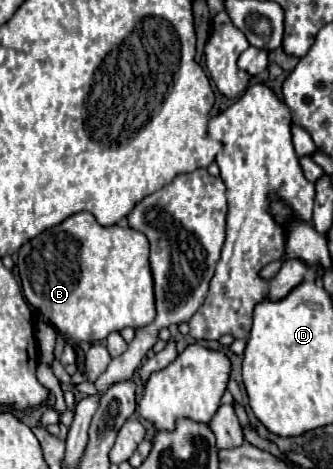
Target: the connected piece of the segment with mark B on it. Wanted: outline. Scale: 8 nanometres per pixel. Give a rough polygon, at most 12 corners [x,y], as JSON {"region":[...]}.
{"region":[[77,212],[23,244],[71,342],[155,318],[149,240]]}

